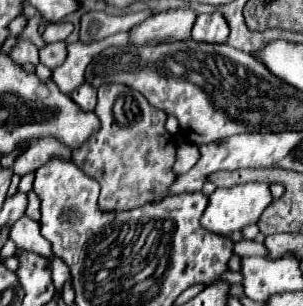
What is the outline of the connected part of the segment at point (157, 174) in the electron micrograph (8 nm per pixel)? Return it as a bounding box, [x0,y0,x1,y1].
[73,83,175,211]

